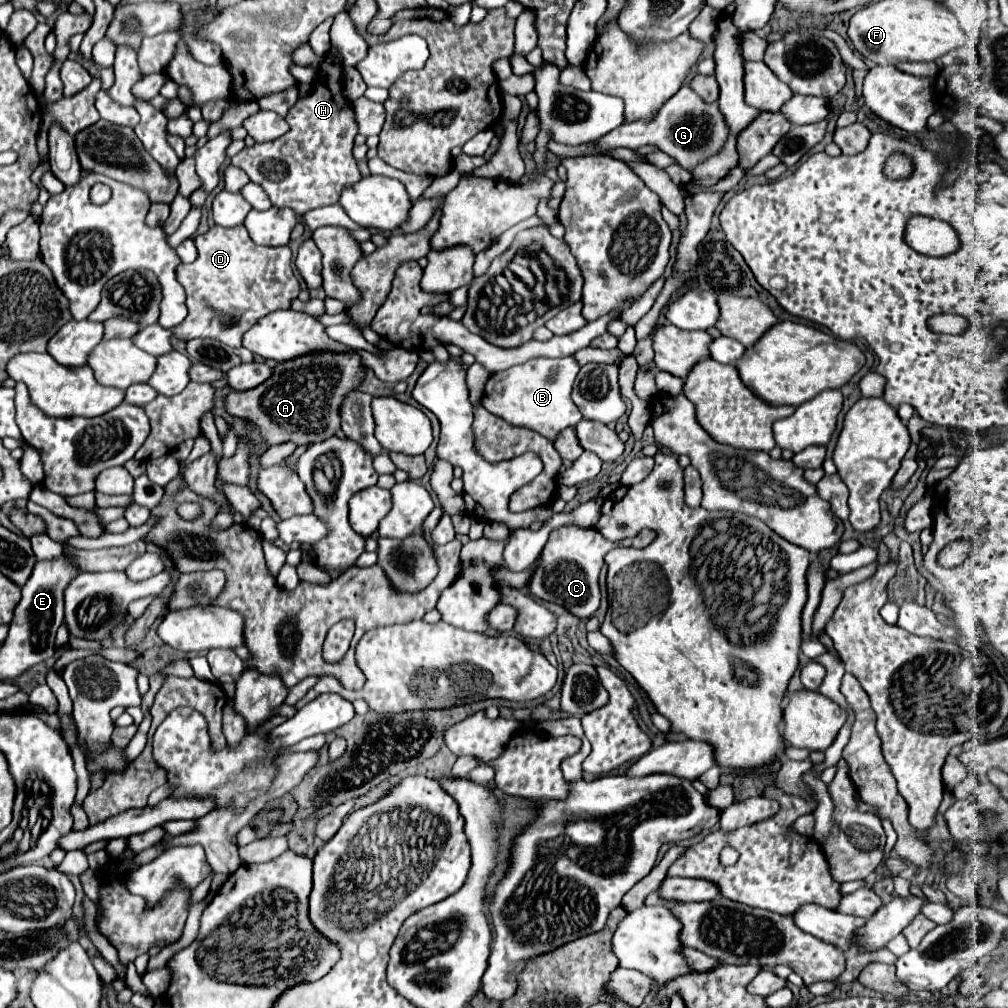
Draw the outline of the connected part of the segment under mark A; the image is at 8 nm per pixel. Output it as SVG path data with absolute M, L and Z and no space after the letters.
M307 353L293 361L275 363L269 381L257 385L257 389L229 391L225 397L225 411L257 427L267 447L287 441L297 447L309 447L337 435L341 429L339 409L343 399L363 383L365 373L367 369L361 365L357 353Z

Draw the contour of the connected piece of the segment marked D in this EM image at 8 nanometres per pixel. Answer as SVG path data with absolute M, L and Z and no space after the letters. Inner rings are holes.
M215 225L207 233L197 235L195 245L199 257L191 265L177 267L177 281L187 293L189 315L171 329L175 339L219 339L229 347L241 347L241 337L251 325L271 311L289 309L291 299L299 295L289 247L253 245L243 225Z

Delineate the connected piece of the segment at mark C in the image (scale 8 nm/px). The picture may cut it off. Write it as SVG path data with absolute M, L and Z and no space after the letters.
M561 527L551 533L543 553L541 567L535 569L535 575L529 583L529 593L541 601L551 601L565 607L579 619L591 619L601 603L599 593L599 573L605 565L603 557L615 547L643 547L649 543L649 533L641 533L635 539L607 541L597 529L581 527Z

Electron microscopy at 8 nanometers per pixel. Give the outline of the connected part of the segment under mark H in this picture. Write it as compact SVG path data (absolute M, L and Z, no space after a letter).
M329 49L309 95L289 109L285 121L289 123L289 131L283 137L243 147L231 159L233 165L245 165L249 179L267 191L275 207L291 207L297 215L339 203L341 189L361 181L361 171L353 157L357 121L343 95L343 65L337 49Z

